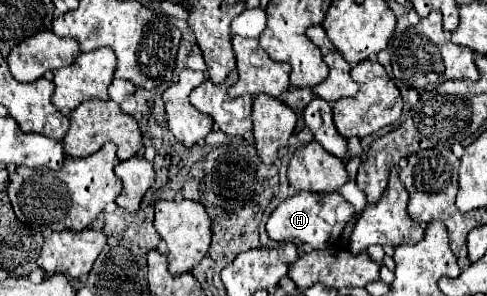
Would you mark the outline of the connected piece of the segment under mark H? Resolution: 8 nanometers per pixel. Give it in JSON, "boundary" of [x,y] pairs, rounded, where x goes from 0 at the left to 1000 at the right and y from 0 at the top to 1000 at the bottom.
{"boundary":[[[608,652],[583,672],[550,733],[546,787],[559,814],[620,814],[641,841],[686,834],[698,814],[706,760],[727,740],[731,713],[698,652]]]}

